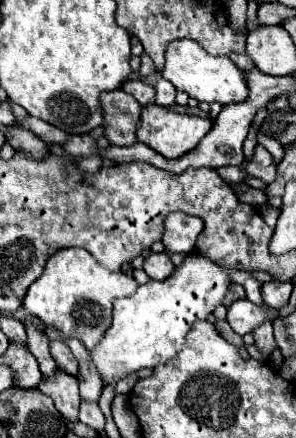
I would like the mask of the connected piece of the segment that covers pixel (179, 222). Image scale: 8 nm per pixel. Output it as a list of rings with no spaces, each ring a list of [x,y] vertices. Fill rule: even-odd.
[[[171,212],[167,218],[163,218],[165,230],[161,236],[161,242],[169,252],[181,252],[189,254],[195,250],[197,236],[203,230],[203,220],[185,212]]]

